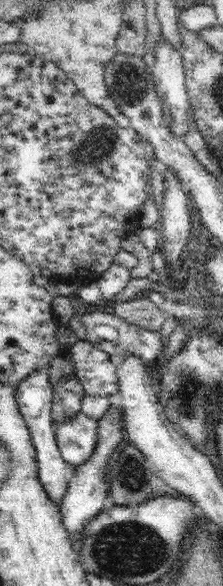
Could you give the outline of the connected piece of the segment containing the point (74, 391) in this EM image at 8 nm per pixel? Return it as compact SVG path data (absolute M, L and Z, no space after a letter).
M75 372L64 375L64 377L60 377L58 381L54 381L51 384L53 399L51 402L51 421L52 421L52 432L56 434L57 441L57 433L60 431L60 425L64 425L64 423L72 422L72 419L76 419L80 413L82 413L82 403L84 403L85 399L85 390L83 389L83 385L80 384L80 380L78 380L78 376Z

